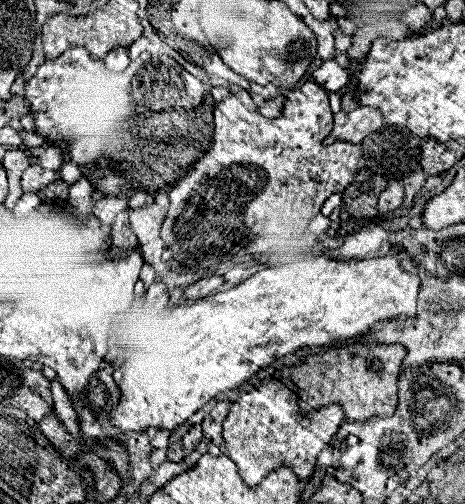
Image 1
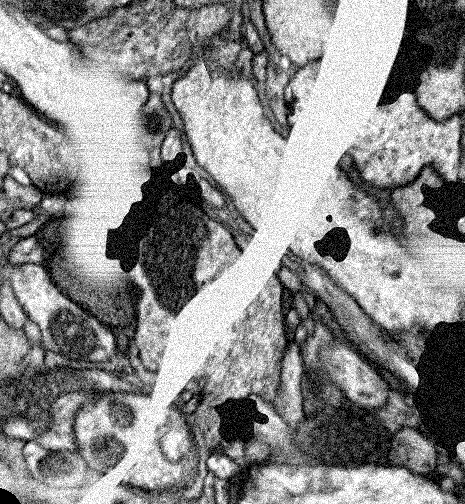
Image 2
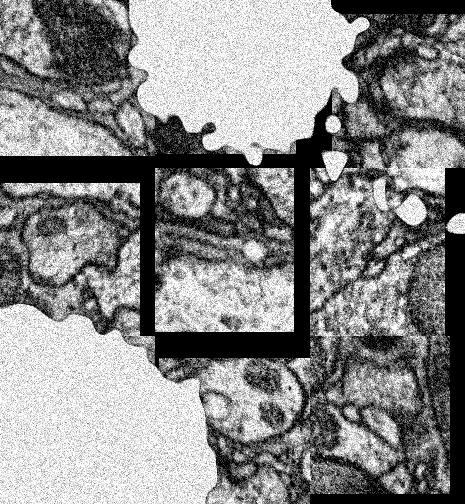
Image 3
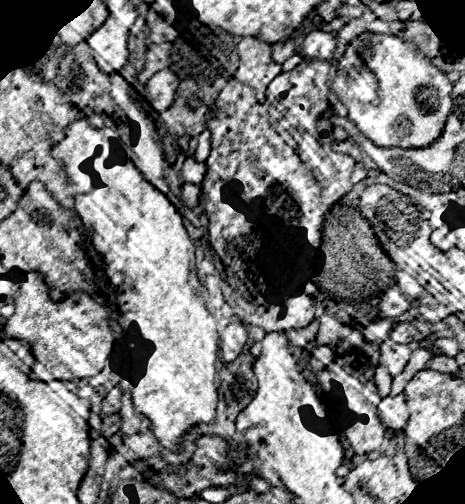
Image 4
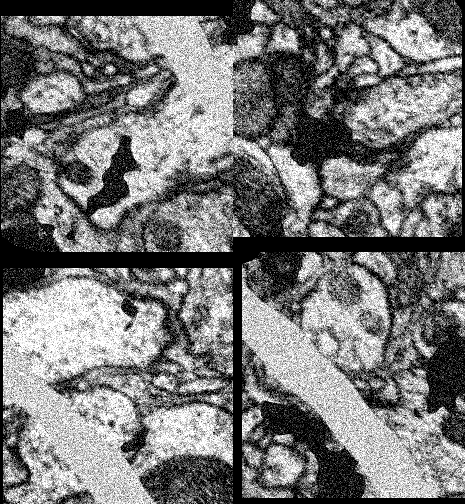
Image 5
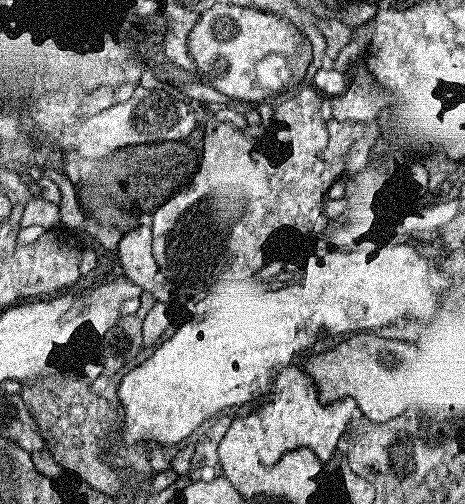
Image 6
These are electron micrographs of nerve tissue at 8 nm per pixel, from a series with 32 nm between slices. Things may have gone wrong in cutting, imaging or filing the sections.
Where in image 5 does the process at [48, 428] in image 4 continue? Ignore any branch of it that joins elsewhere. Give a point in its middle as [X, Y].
[198, 464]

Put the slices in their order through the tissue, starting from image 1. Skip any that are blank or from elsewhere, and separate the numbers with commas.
1, 4, 6, 2, 3, 5

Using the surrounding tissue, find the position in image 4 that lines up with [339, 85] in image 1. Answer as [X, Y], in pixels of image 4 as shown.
[306, 45]

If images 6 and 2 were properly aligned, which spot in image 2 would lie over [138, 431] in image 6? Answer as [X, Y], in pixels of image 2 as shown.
[218, 75]

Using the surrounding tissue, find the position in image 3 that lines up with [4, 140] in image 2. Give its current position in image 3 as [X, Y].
[456, 81]

